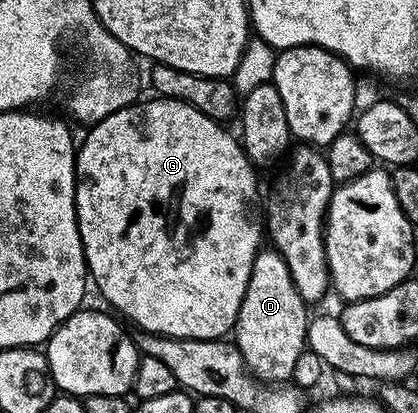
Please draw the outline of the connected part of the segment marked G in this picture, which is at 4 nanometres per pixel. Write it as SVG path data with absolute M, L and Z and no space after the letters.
M155 99L156 101L148 101L144 106L141 104L135 111L137 113L129 112L127 114L128 121L124 121L125 114L123 112L110 115L106 119L99 121L97 125L91 126L87 130L88 138L83 142L79 142L76 151L76 222L78 223L78 231L80 232L80 241L84 245L84 260L86 262L87 272L96 280L96 285L100 288L100 293L117 309L117 314L125 313L130 320L137 326L137 330L145 333L157 333L163 337L185 337L186 339L220 339L225 335L233 332L236 324L236 316L242 307L242 299L246 295L246 287L250 283L250 275L252 274L252 264L256 258L257 253L261 252L262 244L260 245L260 237L262 241L262 225L252 218L252 200L256 197L256 173L252 170L252 165L248 162L248 157L244 154L244 149L227 133L225 126L221 122L210 119L206 115L202 115L202 111L198 111L192 105L187 105L181 101L169 101L167 99Z

